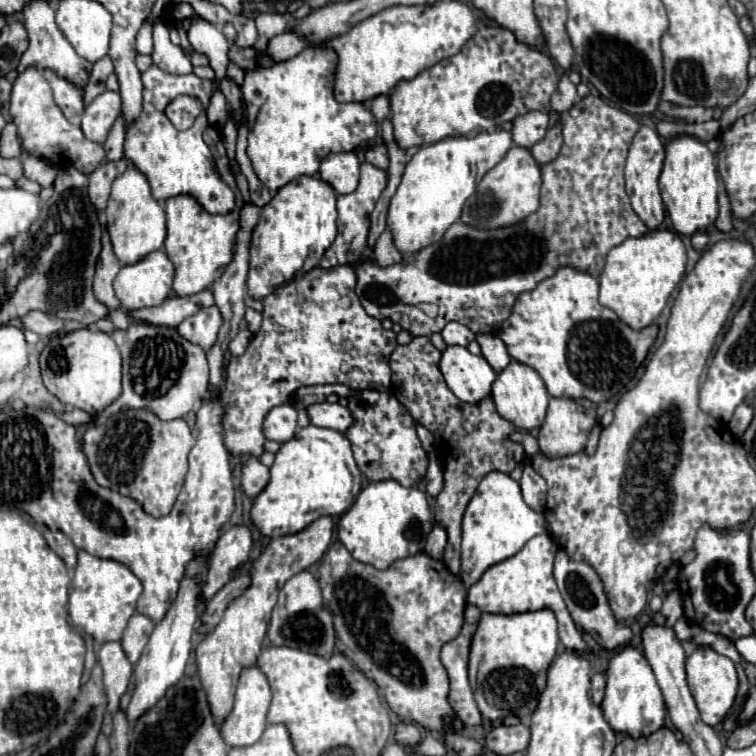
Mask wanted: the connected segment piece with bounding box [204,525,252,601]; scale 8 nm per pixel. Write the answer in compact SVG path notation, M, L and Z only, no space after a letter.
M230 525L222 531L216 551L212 551L208 561L204 601L210 601L212 595L216 595L216 591L234 577L234 573L248 561L250 549L252 533L246 525Z

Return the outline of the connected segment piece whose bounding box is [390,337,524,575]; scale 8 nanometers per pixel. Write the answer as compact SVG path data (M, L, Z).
M416 337L408 345L398 345L390 355L392 387L390 393L410 411L416 423L424 425L434 439L438 439L438 455L444 463L444 489L436 497L436 523L446 529L448 543L444 549L444 565L450 573L460 573L460 525L462 515L472 499L478 483L490 471L510 473L524 461L524 449L520 443L510 441L510 433L516 429L510 421L502 419L496 411L492 397L482 399L478 405L462 403L448 389L442 371L438 367L442 353L432 345L428 337Z

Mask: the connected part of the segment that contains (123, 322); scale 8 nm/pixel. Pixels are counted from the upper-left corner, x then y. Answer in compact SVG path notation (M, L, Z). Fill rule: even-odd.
M114 309L112 311L112 323L114 323L114 327L116 329L122 329L122 331L126 331L128 327L130 327L130 319L128 319L128 315L122 311L122 309Z

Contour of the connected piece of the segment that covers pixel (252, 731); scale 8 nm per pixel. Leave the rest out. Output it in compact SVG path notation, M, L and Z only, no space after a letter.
M258 667L244 669L240 675L240 681L238 681L238 687L236 687L234 709L226 717L226 721L220 725L220 733L222 733L222 739L226 741L226 745L230 745L230 747L254 745L266 729L268 707L270 707L270 685L268 685L264 673Z

